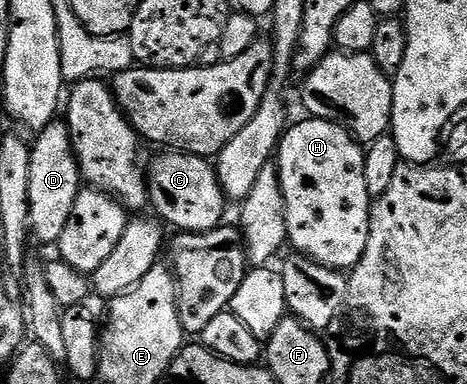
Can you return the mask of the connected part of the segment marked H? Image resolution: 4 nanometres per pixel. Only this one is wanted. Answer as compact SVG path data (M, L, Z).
M305 117L302 123L294 127L292 124L282 135L275 152L275 162L283 189L288 246L293 247L296 254L306 255L336 271L348 272L363 257L369 236L371 196L367 193L367 181L363 181L365 152L362 144L338 123Z

